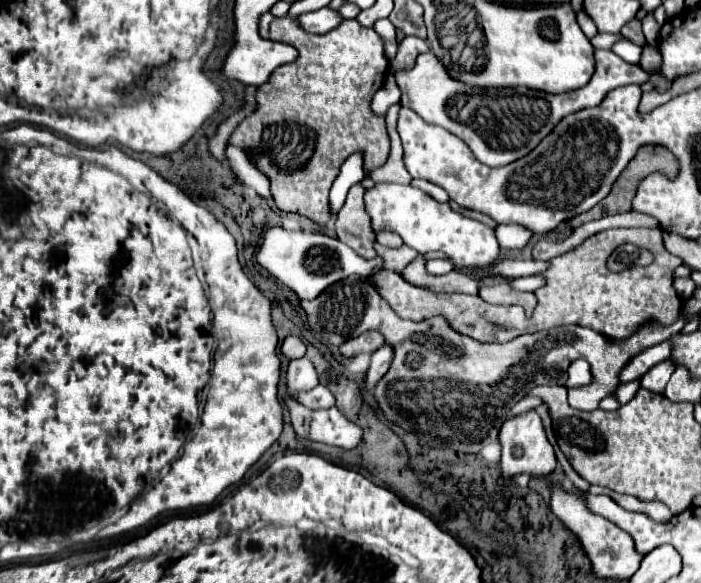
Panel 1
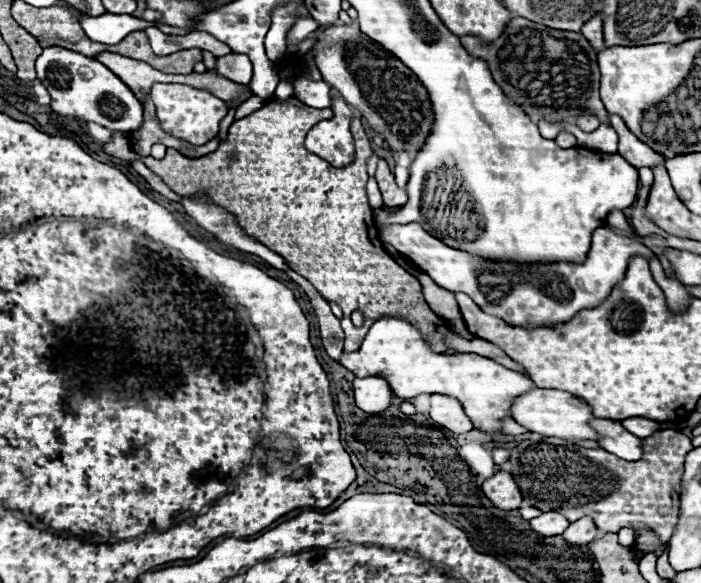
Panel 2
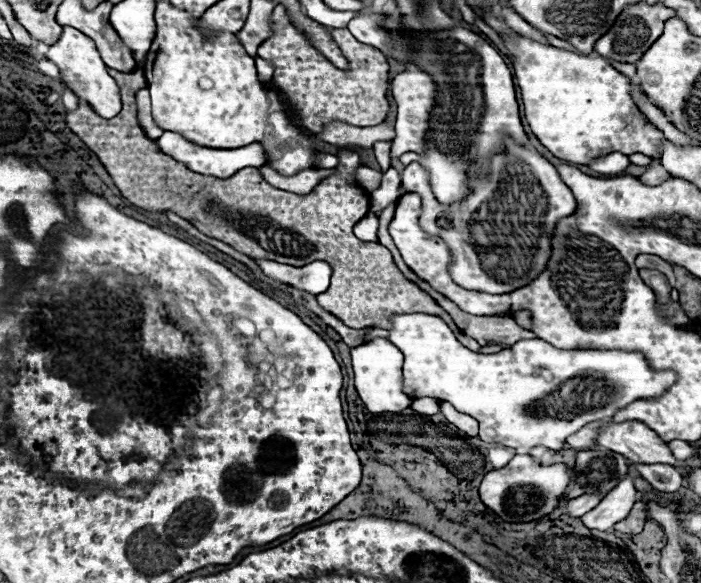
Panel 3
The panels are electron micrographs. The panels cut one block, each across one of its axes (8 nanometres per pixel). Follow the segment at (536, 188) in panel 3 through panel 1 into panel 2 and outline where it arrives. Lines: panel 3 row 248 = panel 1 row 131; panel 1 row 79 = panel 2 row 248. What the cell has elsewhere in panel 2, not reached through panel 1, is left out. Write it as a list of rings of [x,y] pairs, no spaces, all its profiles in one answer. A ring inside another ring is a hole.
[[[414,222],[404,226],[384,226],[382,240],[392,244],[400,254],[408,256],[438,286],[450,292],[464,292],[490,316],[496,316],[512,326],[522,326],[526,330],[534,330],[540,326],[554,328],[554,324],[566,324],[566,320],[572,320],[576,312],[602,304],[610,296],[612,288],[626,276],[628,262],[632,260],[632,256],[644,256],[646,260],[654,256],[654,252],[648,250],[644,244],[620,236],[610,228],[594,230],[592,248],[584,264],[556,262],[526,270],[518,270],[514,264],[496,264],[482,258],[474,258],[468,252],[450,248]],[[506,276],[510,278],[508,290]]]

